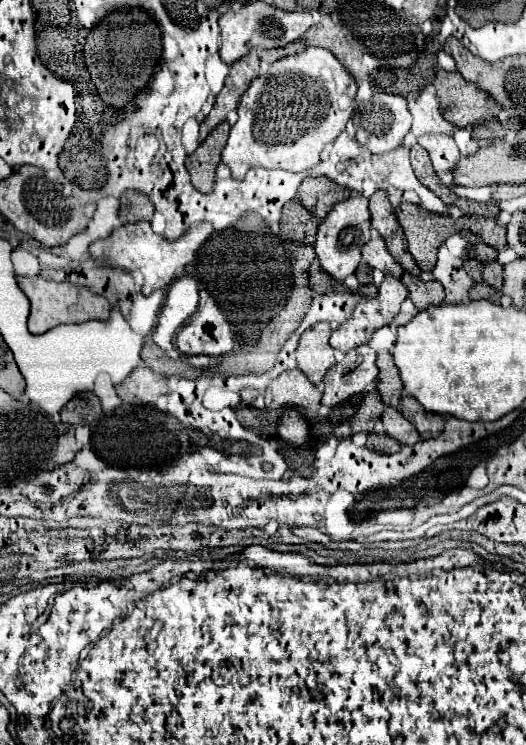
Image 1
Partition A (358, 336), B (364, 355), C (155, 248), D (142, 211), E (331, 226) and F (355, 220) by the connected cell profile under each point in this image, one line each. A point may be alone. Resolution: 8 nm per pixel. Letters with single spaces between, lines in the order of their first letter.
A
B
C
D
E F

